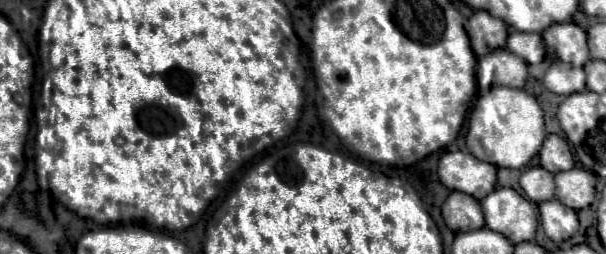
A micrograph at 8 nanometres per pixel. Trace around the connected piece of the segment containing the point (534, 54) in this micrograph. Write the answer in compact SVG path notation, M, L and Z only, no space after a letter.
M512 32L508 36L510 52L524 58L528 64L540 64L546 54L546 44L540 34L528 34L528 32Z

